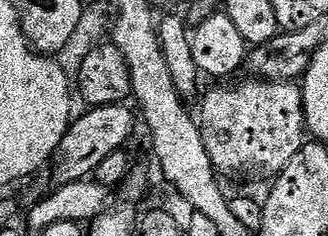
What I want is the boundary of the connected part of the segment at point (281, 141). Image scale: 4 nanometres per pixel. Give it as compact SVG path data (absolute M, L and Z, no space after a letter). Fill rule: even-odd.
M249 82L253 83L241 83L238 87L217 85L214 91L206 93L205 100L203 95L199 114L203 145L207 145L207 153L222 176L258 171L277 177L307 139L301 89L296 82Z

